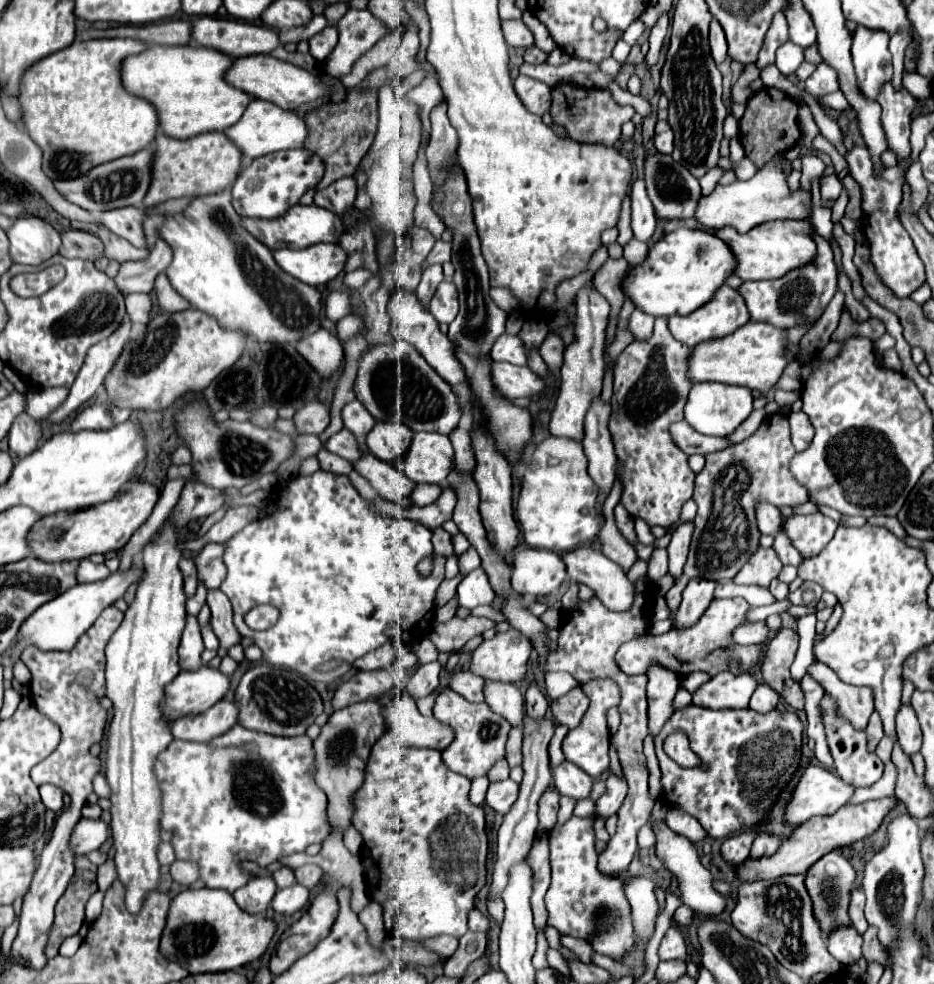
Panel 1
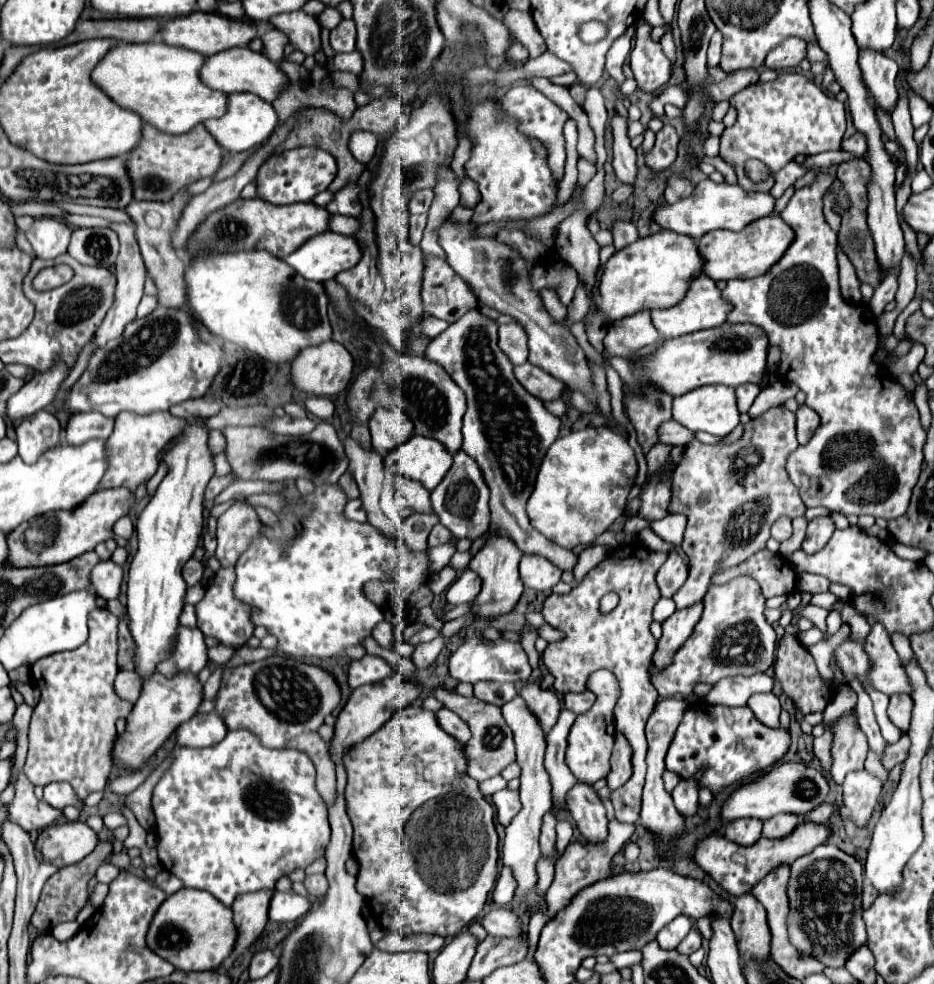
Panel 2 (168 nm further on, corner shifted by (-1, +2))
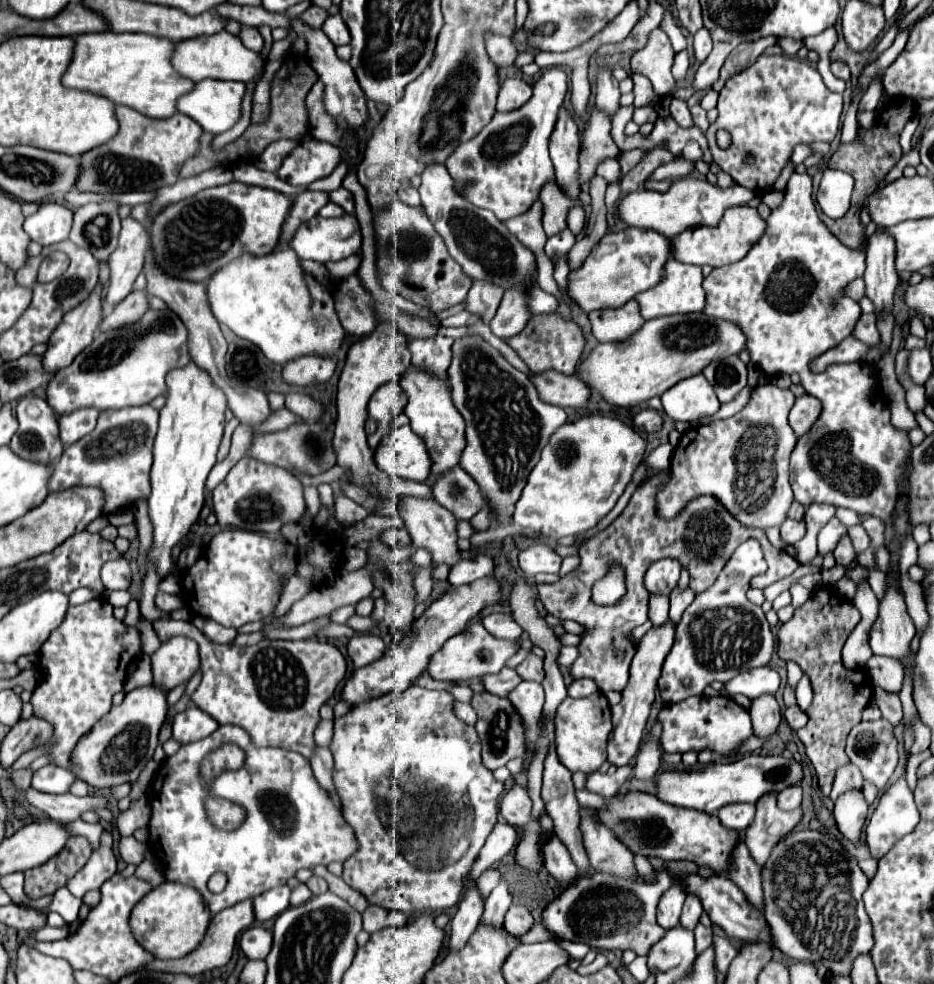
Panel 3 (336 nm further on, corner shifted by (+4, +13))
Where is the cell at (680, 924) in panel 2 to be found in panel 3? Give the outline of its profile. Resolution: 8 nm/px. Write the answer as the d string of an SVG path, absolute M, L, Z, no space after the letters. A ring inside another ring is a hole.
M675 879L671 883L671 887L667 889L667 893L663 893L663 897L659 899L657 905L657 923L663 929L673 929L679 925L679 915L681 915L681 907L685 901L685 885L681 879Z

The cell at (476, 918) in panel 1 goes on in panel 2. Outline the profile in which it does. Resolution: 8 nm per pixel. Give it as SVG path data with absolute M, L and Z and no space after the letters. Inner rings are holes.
M498 908L488 912L478 920L490 936L518 936L520 934L520 920L512 910Z

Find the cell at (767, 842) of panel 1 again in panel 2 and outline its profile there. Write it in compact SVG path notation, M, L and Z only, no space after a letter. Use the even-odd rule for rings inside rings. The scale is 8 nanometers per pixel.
M778 814L764 822L762 836L764 838L784 838L796 828L796 824L798 824L798 818L794 814Z

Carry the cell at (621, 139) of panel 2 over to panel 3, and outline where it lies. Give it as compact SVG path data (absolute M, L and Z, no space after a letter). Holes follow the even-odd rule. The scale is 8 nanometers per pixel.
M603 67L597 75L597 93L595 103L599 109L603 109L607 115L615 115L619 109L619 81L611 75L609 67Z

